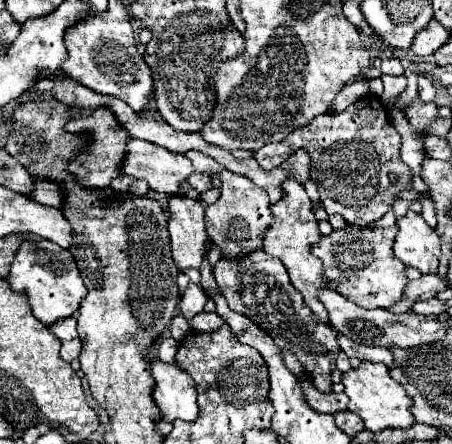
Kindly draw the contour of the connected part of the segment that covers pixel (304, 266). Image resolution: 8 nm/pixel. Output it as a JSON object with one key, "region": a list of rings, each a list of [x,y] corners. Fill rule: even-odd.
{"region":[[[294,178],[284,180],[282,188],[284,188],[286,196],[280,202],[270,206],[272,214],[274,214],[274,222],[264,236],[264,252],[282,260],[282,264],[286,266],[286,270],[290,274],[290,282],[294,284],[296,290],[302,292],[304,304],[316,314],[316,318],[320,322],[330,324],[330,316],[328,316],[324,304],[318,300],[318,290],[322,290],[322,288],[334,290],[334,284],[330,284],[330,280],[326,280],[326,276],[322,276],[322,260],[318,260],[310,252],[310,248],[314,244],[318,244],[318,240],[322,240],[322,232],[318,230],[318,220],[314,216],[312,202],[310,202],[304,186],[300,186]]]}

